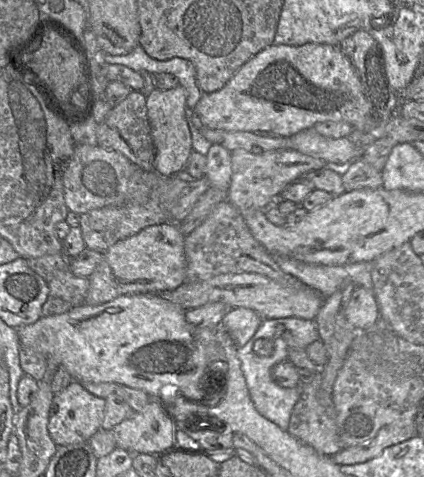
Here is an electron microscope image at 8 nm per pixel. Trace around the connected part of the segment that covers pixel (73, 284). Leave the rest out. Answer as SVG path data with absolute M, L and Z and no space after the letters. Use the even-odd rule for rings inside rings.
M58 253L29 258L27 263L45 280L49 288L48 298L42 306L42 317L63 314L85 304L89 280L72 273L71 258L67 254Z

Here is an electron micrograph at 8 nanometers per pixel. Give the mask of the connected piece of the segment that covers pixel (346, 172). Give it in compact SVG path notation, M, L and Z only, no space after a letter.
M361 157L356 158L345 167L339 169L341 169L341 177L345 191L382 187L381 171L376 170Z

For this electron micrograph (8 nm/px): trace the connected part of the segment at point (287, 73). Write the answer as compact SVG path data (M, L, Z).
M272 44L240 67L222 89L203 94L192 111L205 128L289 138L325 121L344 122L352 129L363 130L365 123L369 121L371 104L364 94L355 68L338 46Z

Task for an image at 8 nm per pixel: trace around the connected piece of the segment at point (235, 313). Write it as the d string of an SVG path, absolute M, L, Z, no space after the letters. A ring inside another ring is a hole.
M235 307L228 309L224 314L221 326L230 335L237 347L244 346L257 331L261 321L261 316L245 307Z

